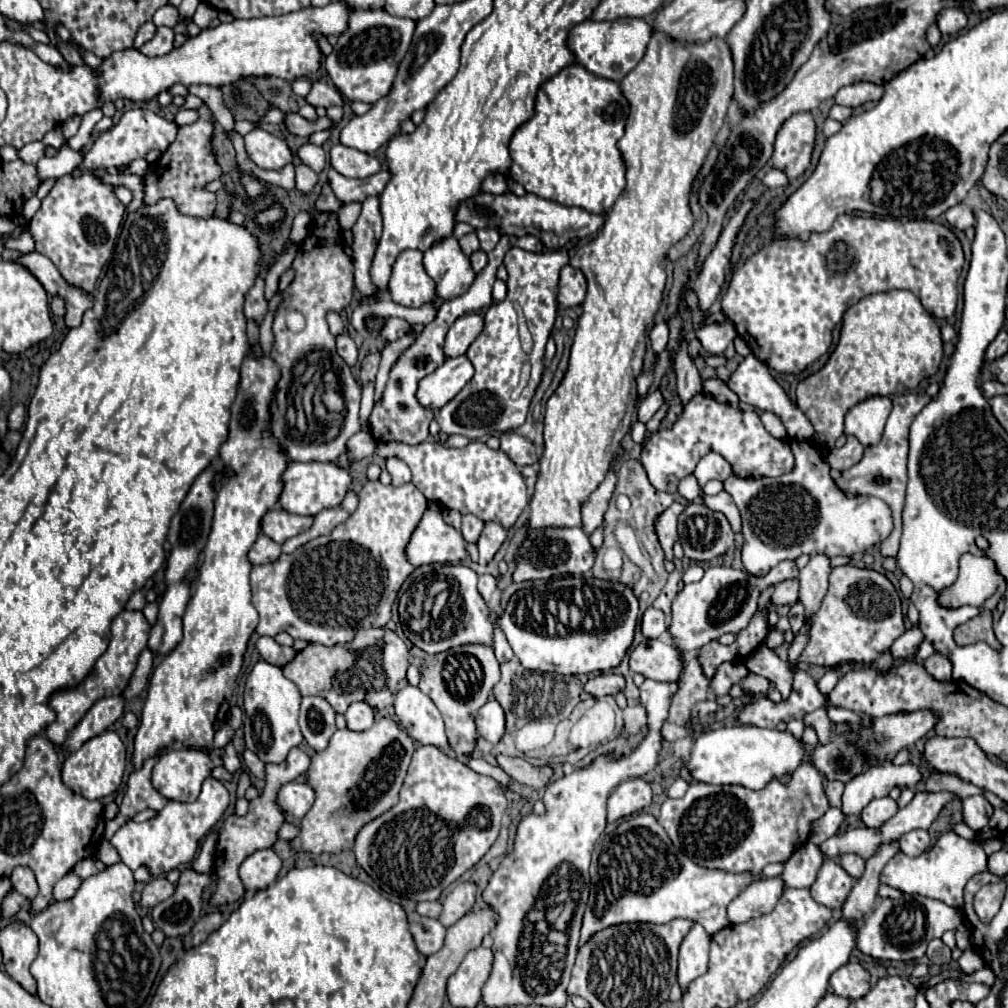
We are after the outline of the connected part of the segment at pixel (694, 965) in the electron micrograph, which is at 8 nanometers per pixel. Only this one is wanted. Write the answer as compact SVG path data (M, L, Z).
M693 925L691 931L685 935L679 949L679 983L683 991L687 989L687 983L691 979L707 971L709 943L711 943L711 935L699 925Z

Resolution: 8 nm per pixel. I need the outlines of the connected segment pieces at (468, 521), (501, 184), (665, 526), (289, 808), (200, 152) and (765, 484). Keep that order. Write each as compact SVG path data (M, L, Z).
M463 515L461 533L463 533L463 537L465 537L467 543L477 543L483 527L485 527L485 523L479 517L475 517L475 515Z
M489 175L485 181L483 181L483 187L481 187L485 193L493 193L493 195L503 195L509 191L509 181L505 175Z
M673 503L661 517L659 517L659 541L665 551L665 557L673 561L673 543L677 541L677 519L685 511L685 505Z
M293 781L281 787L279 791L279 805L283 811L295 819L301 819L307 815L307 811L315 803L315 791L305 781Z
M203 103L199 107L199 119L193 125L179 127L177 139L169 145L169 149L149 165L147 173L143 175L143 185L145 185L145 197L143 205L155 205L161 199L171 197L183 215L191 217L213 217L217 197L215 193L209 193L205 187L207 183L221 179L223 169L217 161L217 153L213 149L213 113L211 109Z
M791 441L791 449L793 449L793 455L795 455L795 467L791 473L785 473L777 479L769 479L769 477L737 477L737 475L731 475L729 479L725 479L725 491L733 497L733 501L737 503L739 511L741 511L741 517L743 517L743 565L749 573L753 575L767 575L767 571L771 571L777 563L785 561L785 559L797 559L799 555L819 555L819 553L825 553L827 557L837 557L837 555L855 555L855 553L861 553L869 547L873 547L875 543L881 543L883 539L887 539L893 531L893 515L891 515L891 509L887 503L883 503L881 499L877 497L869 497L869 495L863 495L863 497L849 497L845 495L843 491L839 491L835 487L835 481L829 477L829 465L825 463L825 459L821 457L821 453L809 443L809 441Z

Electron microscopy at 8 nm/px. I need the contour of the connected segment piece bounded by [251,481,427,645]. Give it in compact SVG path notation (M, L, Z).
M367 481L359 493L357 511L329 537L319 537L299 547L295 553L281 553L279 559L265 565L255 565L251 571L253 605L259 611L259 635L275 637L289 633L293 639L305 639L309 643L339 645L349 643L359 629L385 627L391 619L391 607L403 581L413 573L413 565L405 557L405 545L427 509L425 495L413 485L381 485L379 481Z

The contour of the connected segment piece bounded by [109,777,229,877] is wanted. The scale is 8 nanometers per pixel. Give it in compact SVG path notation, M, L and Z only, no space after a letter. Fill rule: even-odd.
M209 777L209 779L205 779L201 795L197 797L197 801L193 801L193 803L169 801L159 811L157 817L153 817L149 821L143 821L143 823L135 823L135 821L125 823L111 837L109 843L119 851L121 861L131 871L135 871L137 867L147 867L153 877L163 877L171 869L193 861L193 857L197 853L197 847L199 847L199 841L221 819L221 815L227 809L227 803L229 803L229 793L223 787L223 783Z

